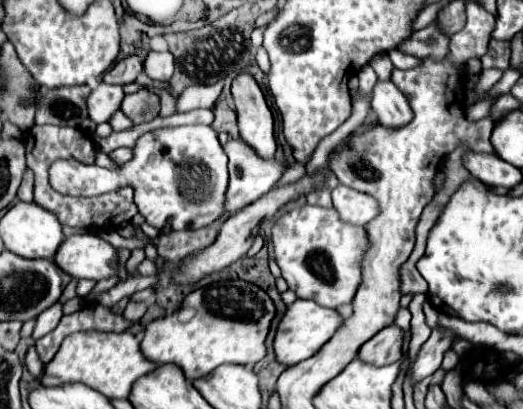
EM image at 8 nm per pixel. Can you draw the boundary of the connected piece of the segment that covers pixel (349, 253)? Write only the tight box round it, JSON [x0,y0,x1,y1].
[270,206,370,308]

